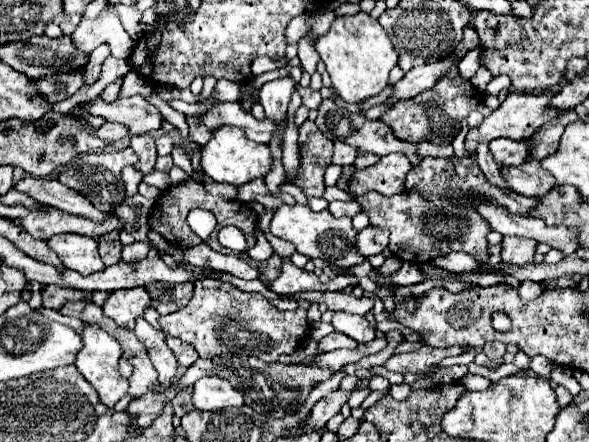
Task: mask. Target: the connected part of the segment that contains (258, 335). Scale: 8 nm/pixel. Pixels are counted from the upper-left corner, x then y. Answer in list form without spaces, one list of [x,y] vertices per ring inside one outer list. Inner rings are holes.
[[[198,280],[194,296],[186,308],[160,316],[160,324],[166,334],[180,338],[196,348],[200,358],[212,358],[220,354],[256,356],[264,362],[278,362],[282,354],[294,354],[304,336],[310,330],[306,312],[312,302],[298,300],[298,308],[282,312],[270,304],[262,294],[242,292],[236,286],[222,280]]]

